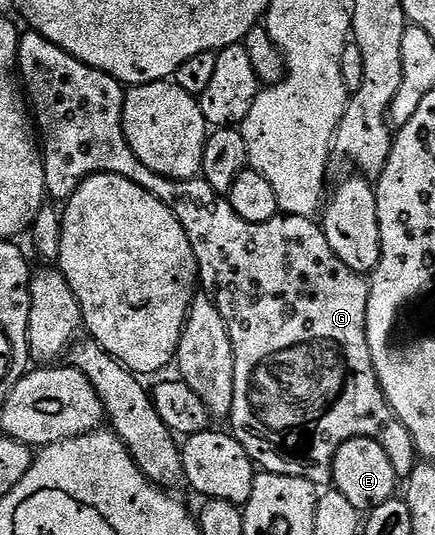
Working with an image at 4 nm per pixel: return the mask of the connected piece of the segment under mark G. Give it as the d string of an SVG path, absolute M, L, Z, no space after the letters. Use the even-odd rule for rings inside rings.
M27 29L20 34L17 71L21 76L22 86L23 83L27 86L27 95L31 98L29 107L33 112L34 122L37 124L38 138L41 140L45 185L47 186L47 194L52 200L66 201L70 199L71 194L91 175L120 175L137 185L141 185L141 189L152 191L172 211L177 217L177 221L181 221L181 225L193 245L193 253L199 266L199 278L202 286L211 287L207 289L213 296L221 317L225 317L227 322L229 337L235 350L235 381L233 385L233 409L229 416L232 427L230 427L230 430L233 432L235 439L241 441L241 445L245 445L245 449L254 463L263 471L272 471L275 475L301 477L305 481L315 484L316 488L323 489L332 482L333 461L339 446L350 439L365 437L377 441L377 445L381 445L381 449L385 449L385 453L389 453L389 461L393 461L393 469L400 477L411 475L417 462L415 442L409 433L409 429L405 429L403 422L395 416L393 409L387 403L387 398L381 389L379 378L375 372L373 357L369 351L369 341L367 340L368 280L357 274L353 269L349 269L349 265L345 265L345 261L341 261L333 253L333 249L329 249L329 241L325 237L322 226L314 218L306 219L305 217L282 213L276 215L273 221L265 221L264 223L241 221L241 217L237 217L237 213L233 213L233 205L224 196L218 195L207 184L206 179L196 177L176 181L153 173L153 169L149 169L136 157L125 137L125 129L123 128L124 84L118 83L109 73L105 73L101 69L93 69L82 63L81 60L73 58L69 53L65 53L65 49L53 45L45 37L38 35L36 31Z

